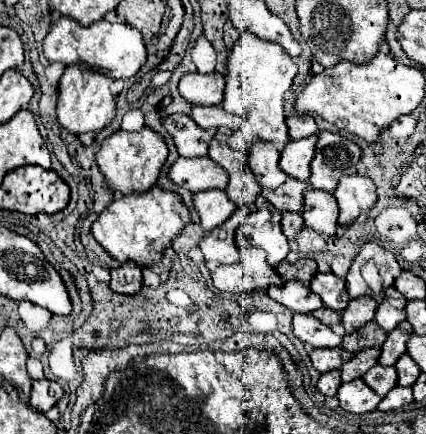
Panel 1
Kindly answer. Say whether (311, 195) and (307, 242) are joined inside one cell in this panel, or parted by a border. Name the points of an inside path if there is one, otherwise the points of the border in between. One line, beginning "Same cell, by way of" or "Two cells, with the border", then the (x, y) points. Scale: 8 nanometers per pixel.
Two cells, with the border (304, 227), (313, 229), (315, 232), (318, 232), (325, 238)

